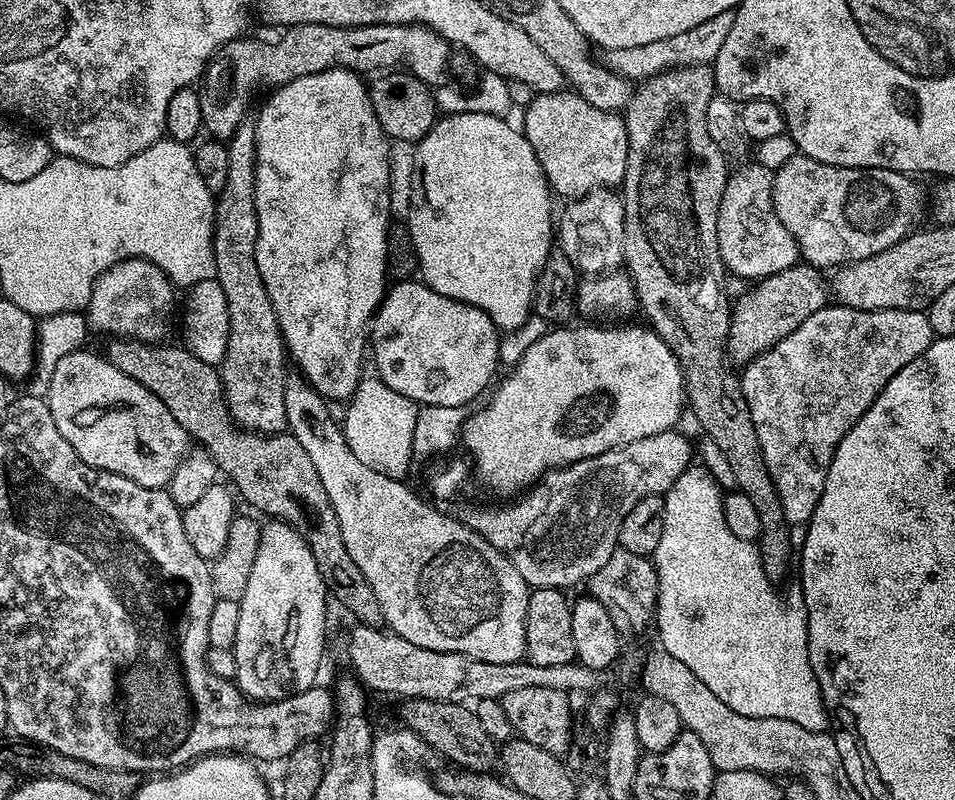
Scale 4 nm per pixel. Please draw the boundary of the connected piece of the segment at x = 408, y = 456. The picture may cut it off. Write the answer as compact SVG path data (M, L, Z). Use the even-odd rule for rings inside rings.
M370 376L361 379L347 408L342 427L350 450L372 470L396 479L407 477L414 462L413 440L419 405L391 390L379 377Z

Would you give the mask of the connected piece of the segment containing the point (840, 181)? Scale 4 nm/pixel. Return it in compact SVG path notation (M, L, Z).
M795 154L772 178L772 201L778 222L794 234L803 263L821 270L835 270L862 258L882 254L890 246L905 240L917 227L916 219L924 208L924 192L911 175L889 168L847 168L830 166L803 154Z

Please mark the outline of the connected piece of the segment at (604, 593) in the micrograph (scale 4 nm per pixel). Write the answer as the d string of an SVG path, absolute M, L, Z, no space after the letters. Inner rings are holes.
M617 550L610 558L610 562L606 562L602 570L598 570L587 580L586 592L587 595L598 598L602 606L606 606L621 637L628 638L634 635L643 624L653 623L658 594L656 565L649 557Z

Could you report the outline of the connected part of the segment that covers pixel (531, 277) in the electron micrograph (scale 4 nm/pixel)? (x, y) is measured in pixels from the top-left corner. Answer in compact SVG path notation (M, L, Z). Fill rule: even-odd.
M454 112L441 115L435 126L415 145L416 168L420 171L420 196L424 201L409 214L408 220L406 219L406 227L408 233L412 235L418 272L423 283L446 298L454 298L466 302L470 306L478 306L487 312L489 318L496 323L497 329L504 334L522 327L527 322L528 315L530 317L533 315L536 279L546 258L554 251L554 212L552 216L554 193L548 187L548 180L544 176L542 166L538 162L530 142L524 137L523 131L519 127L511 128L507 124L508 122L507 119L499 116L474 114L473 112Z

